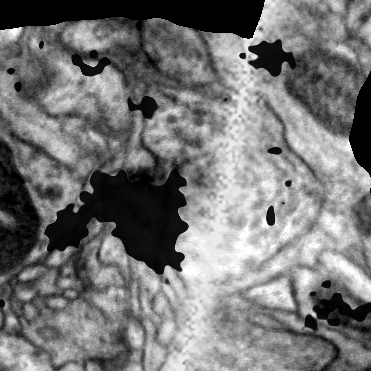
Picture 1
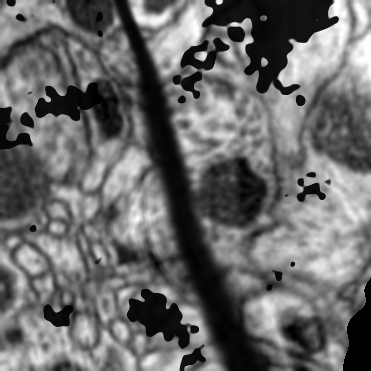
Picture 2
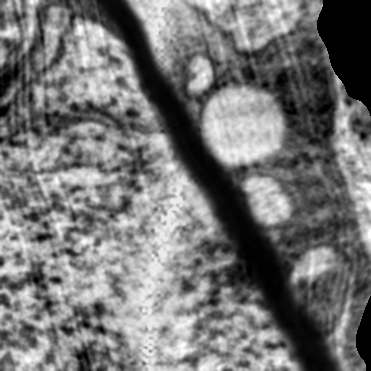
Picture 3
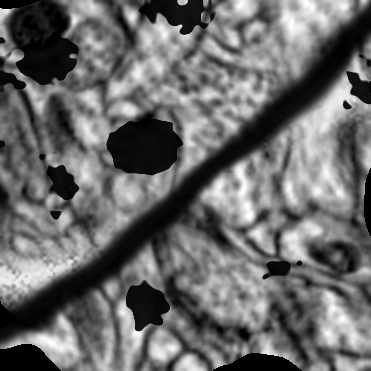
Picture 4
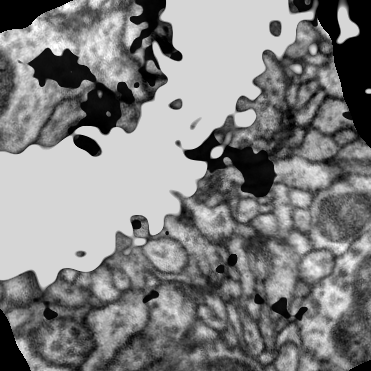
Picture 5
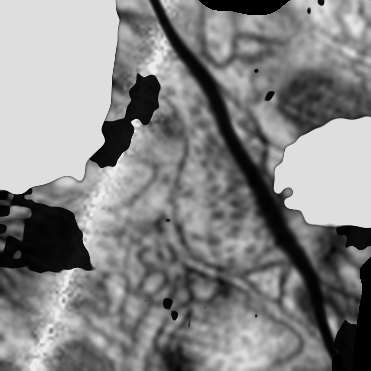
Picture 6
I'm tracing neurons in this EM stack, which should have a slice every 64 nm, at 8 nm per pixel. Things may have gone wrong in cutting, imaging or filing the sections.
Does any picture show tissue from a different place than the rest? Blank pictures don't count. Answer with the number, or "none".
3

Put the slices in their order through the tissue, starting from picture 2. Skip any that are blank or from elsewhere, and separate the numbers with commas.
2, 4, 5, 6, 1

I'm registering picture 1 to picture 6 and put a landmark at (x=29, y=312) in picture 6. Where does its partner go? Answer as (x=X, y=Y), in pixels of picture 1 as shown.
(x=52, y=356)

